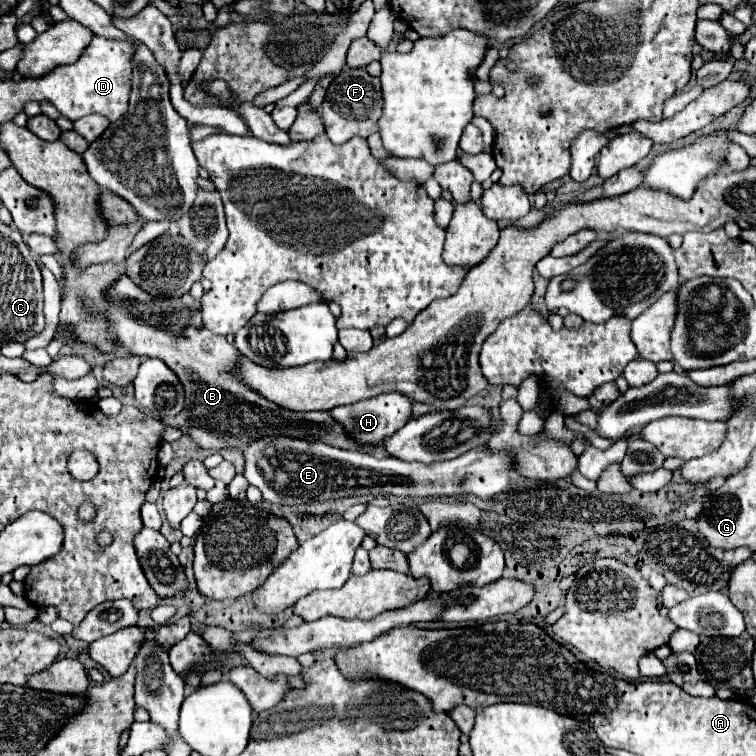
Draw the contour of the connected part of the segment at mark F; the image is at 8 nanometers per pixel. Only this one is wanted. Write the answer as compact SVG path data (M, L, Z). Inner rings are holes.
M352 68L340 72L326 92L326 100L322 102L322 118L326 126L326 134L334 144L344 144L354 136L368 138L378 132L378 120L382 116L382 90L380 80L370 76L364 68Z

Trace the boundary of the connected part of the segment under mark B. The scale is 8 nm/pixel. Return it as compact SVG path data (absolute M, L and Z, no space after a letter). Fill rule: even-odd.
M122 276L108 292L108 324L110 332L118 336L118 342L126 352L136 356L160 358L176 372L184 390L186 406L170 420L170 426L180 426L198 446L220 450L220 448L244 448L248 440L256 436L296 436L304 440L320 440L338 448L356 448L364 452L384 452L384 446L360 446L350 440L340 424L330 418L328 412L288 412L270 400L262 400L256 392L248 392L240 380L232 380L224 372L224 364L232 364L236 348L220 334L214 334L202 324L202 304L186 292L180 298L156 298L138 288L128 276Z

